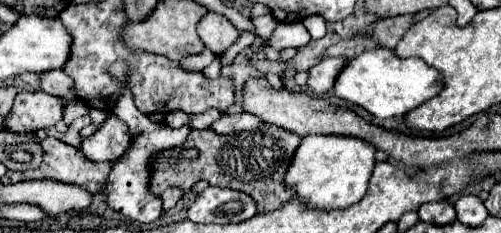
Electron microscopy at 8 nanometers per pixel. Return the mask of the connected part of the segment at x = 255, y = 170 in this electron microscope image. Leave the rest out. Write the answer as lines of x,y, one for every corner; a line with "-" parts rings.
270,124
262,126
256,132
240,132
228,136
220,136
214,130
192,130
182,148
196,148
198,156
178,158
176,152
172,152
168,158
166,154
158,156
154,160
154,176
150,190
154,194
162,194
170,186
180,186
188,192
192,184
206,180
210,186
224,186
250,194
256,200
260,214
272,212
292,198
292,190
286,188
280,180
300,140
302,138
298,134

